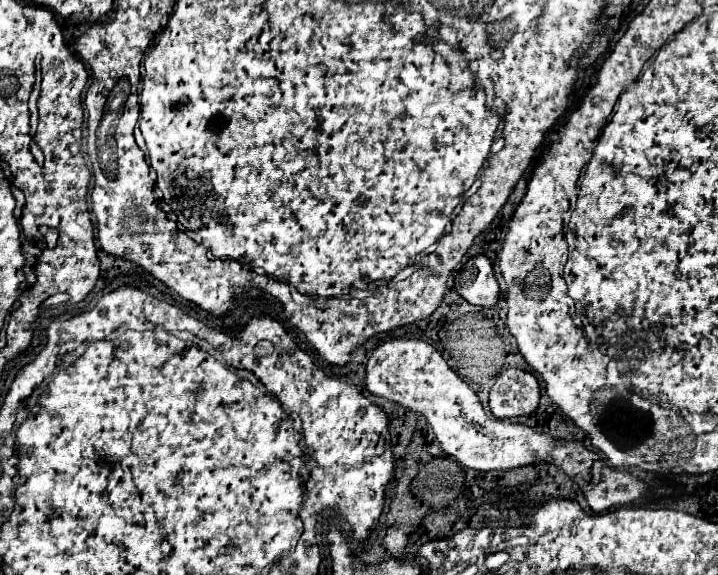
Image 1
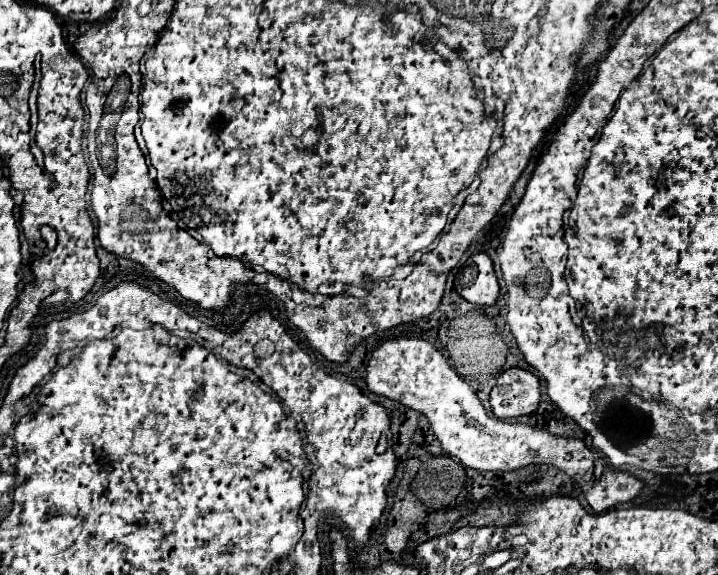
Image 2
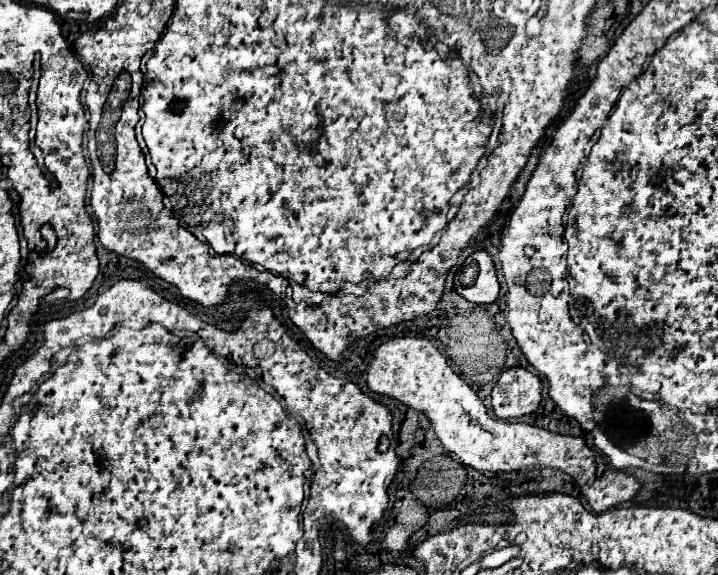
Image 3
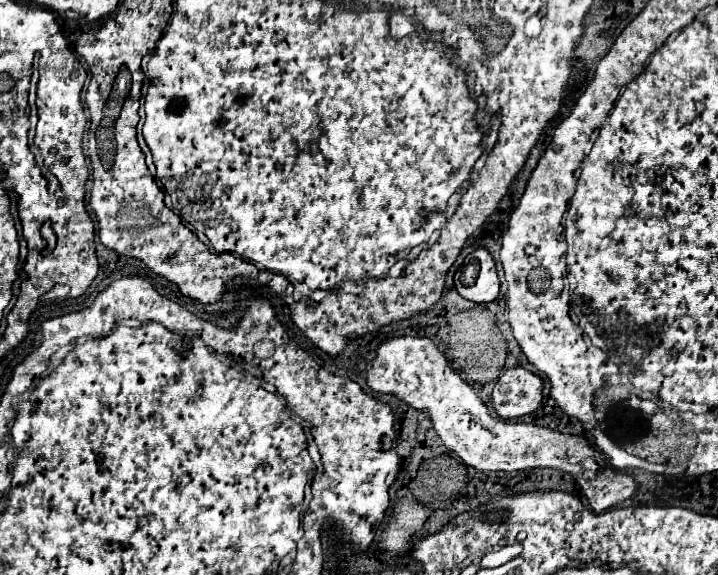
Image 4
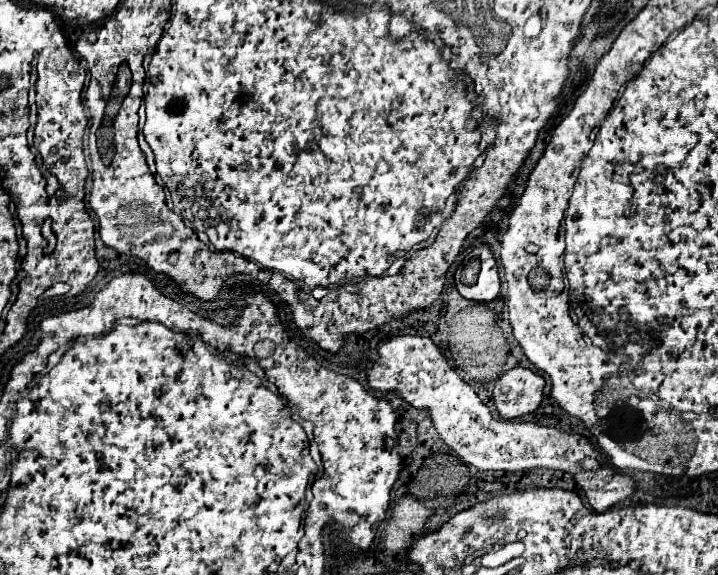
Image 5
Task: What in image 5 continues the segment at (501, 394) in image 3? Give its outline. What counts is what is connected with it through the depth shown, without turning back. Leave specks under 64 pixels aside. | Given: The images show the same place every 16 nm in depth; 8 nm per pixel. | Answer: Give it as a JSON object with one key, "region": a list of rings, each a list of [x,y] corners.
{"region":[[[526,368],[504,372],[492,392],[494,406],[502,418],[520,418],[534,412],[542,402],[544,378]]]}

